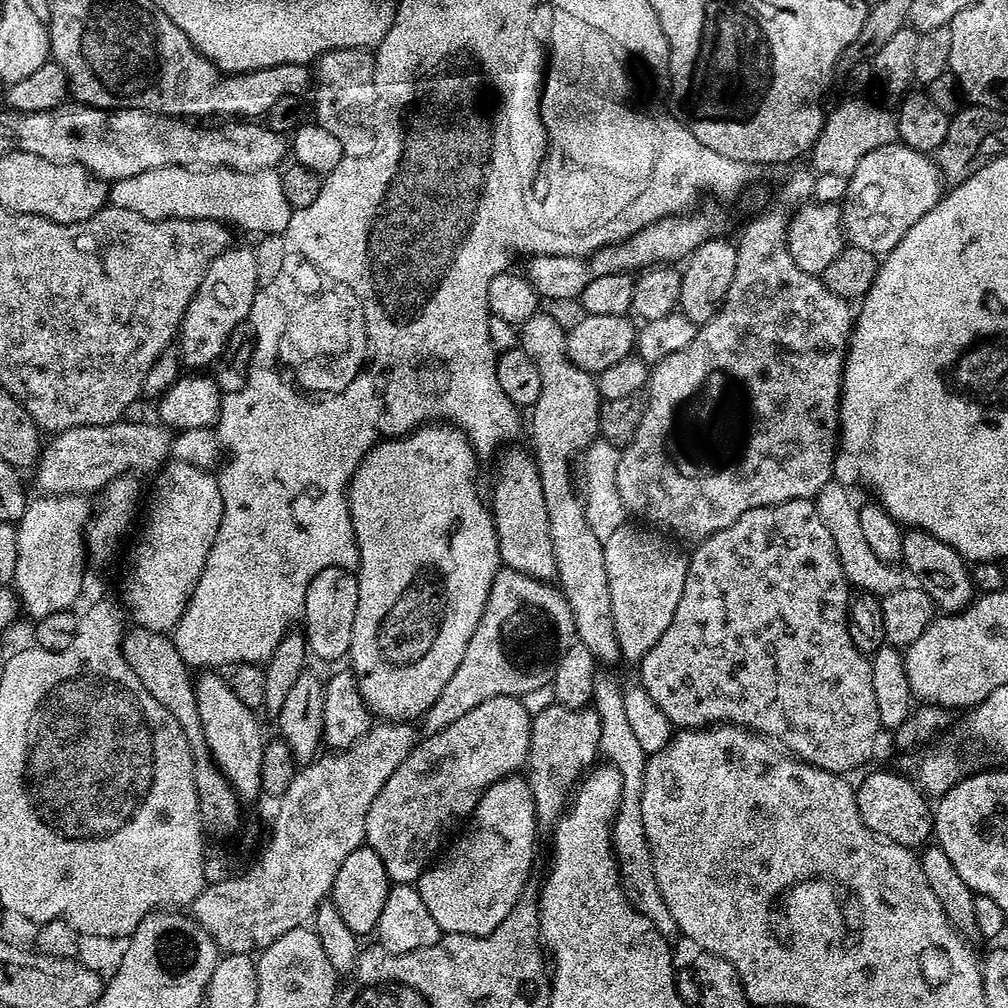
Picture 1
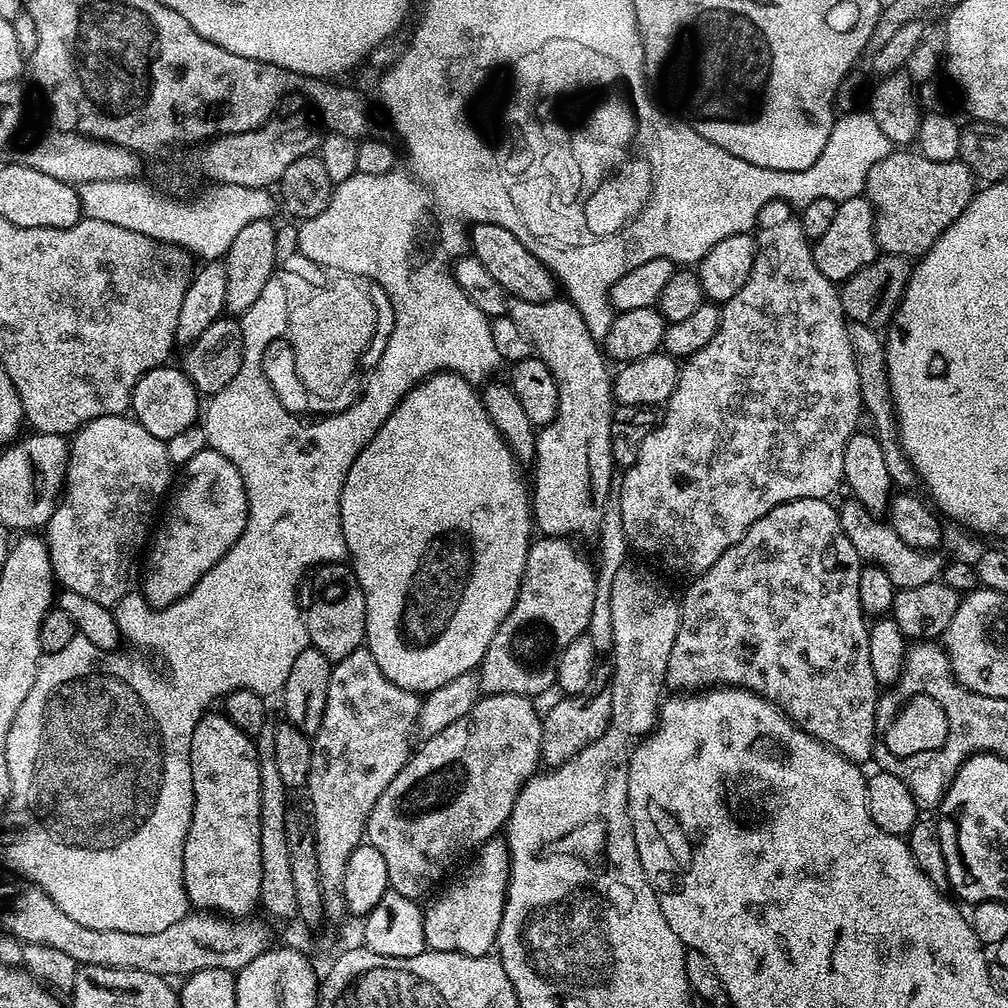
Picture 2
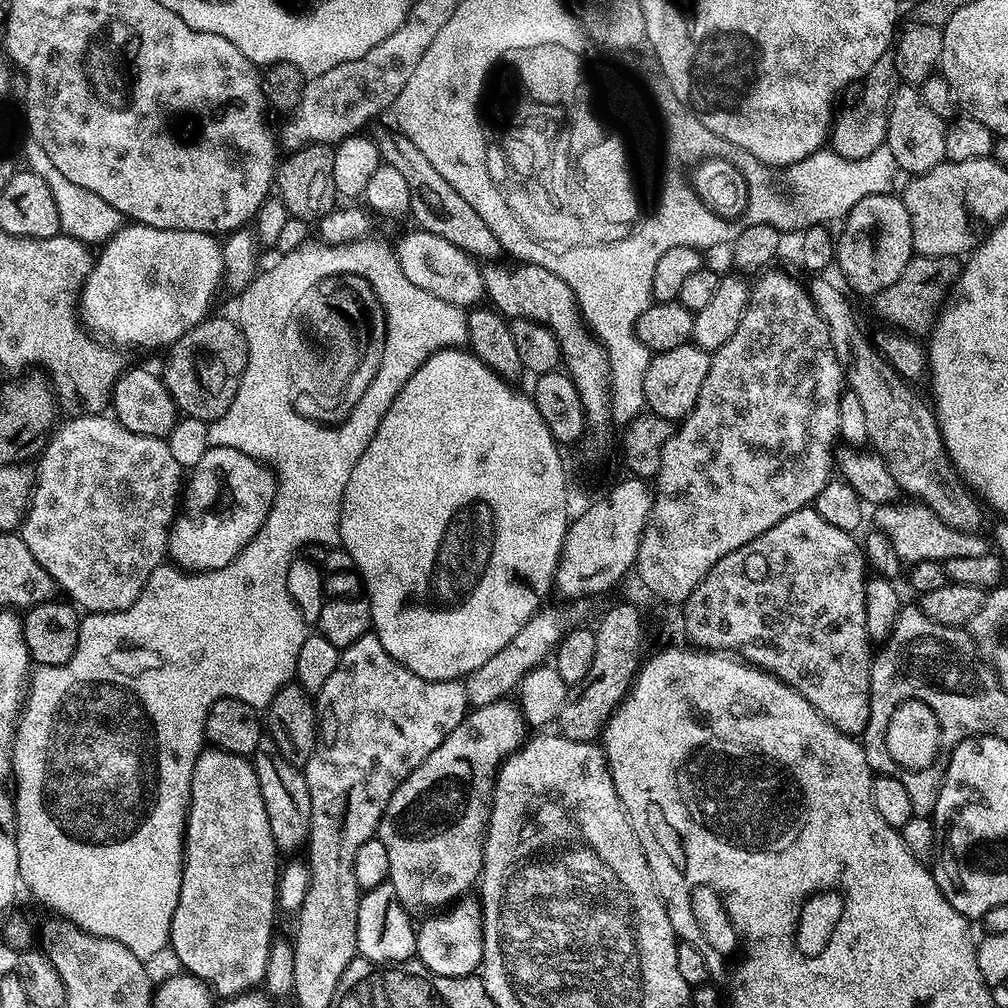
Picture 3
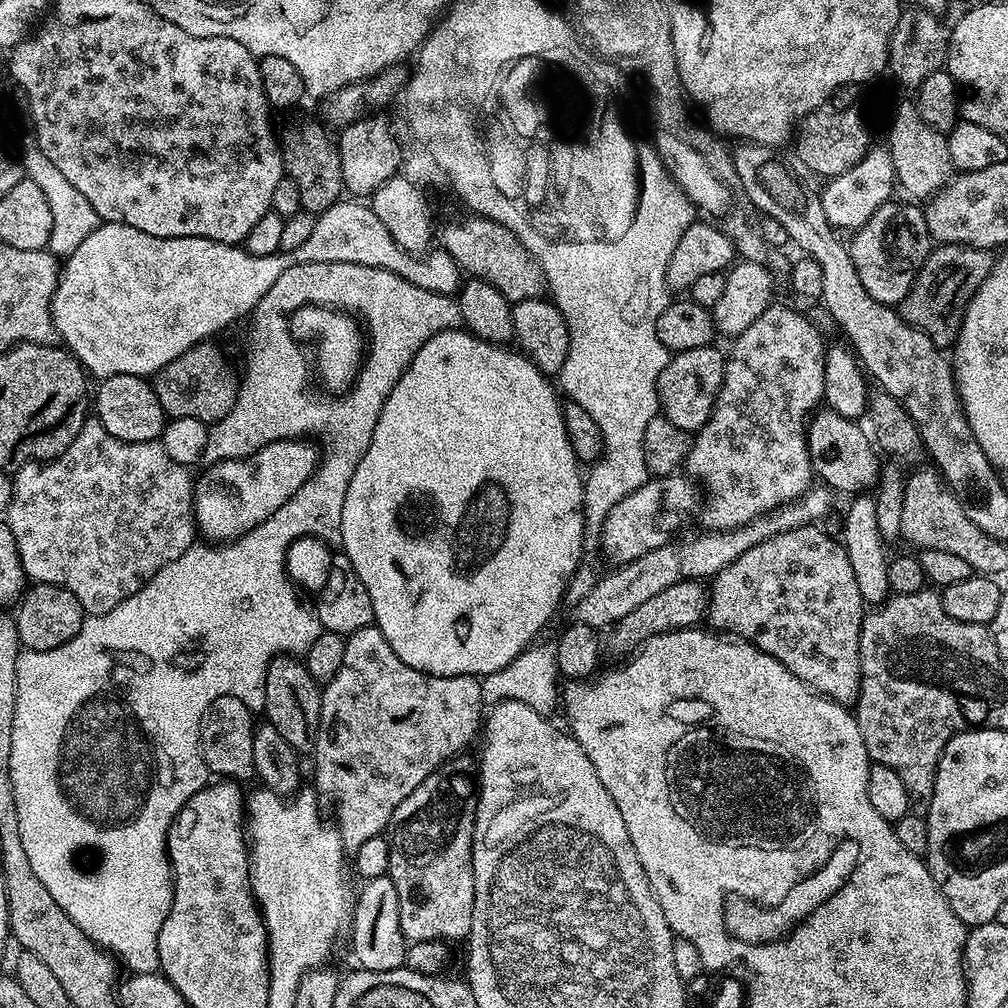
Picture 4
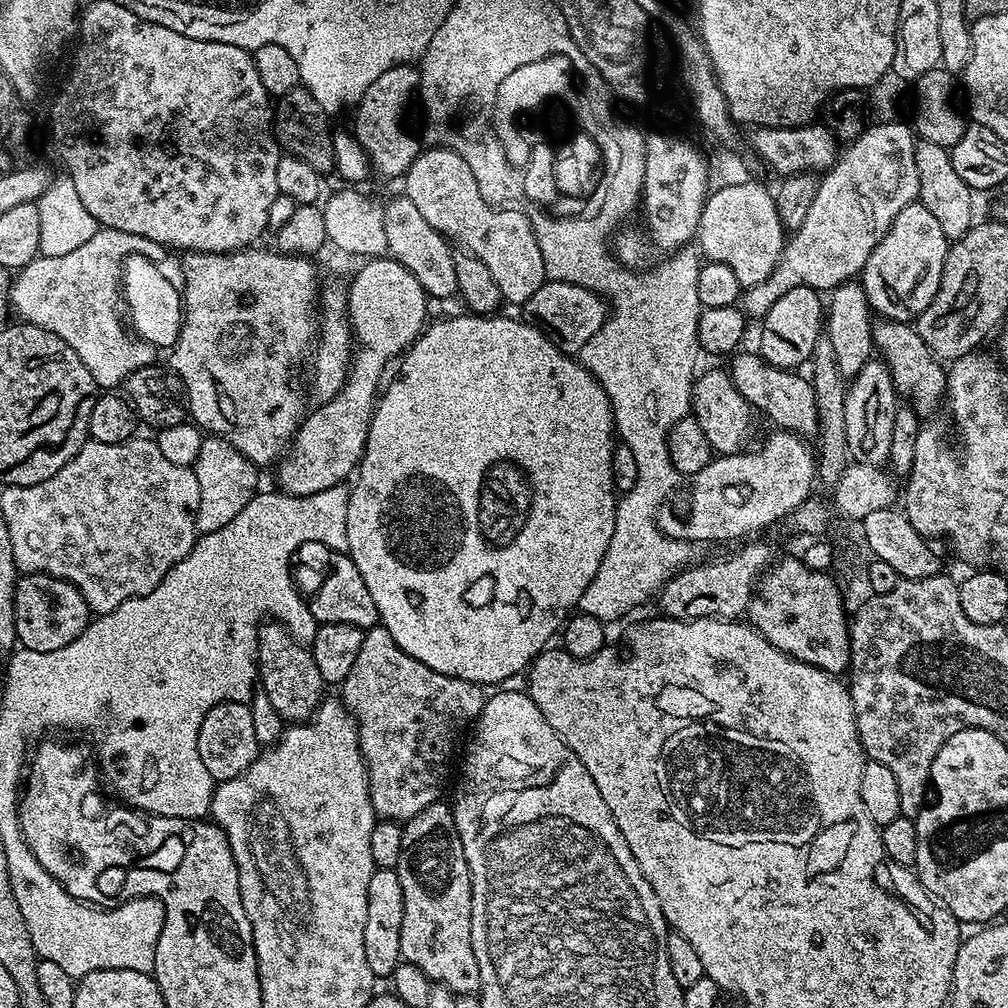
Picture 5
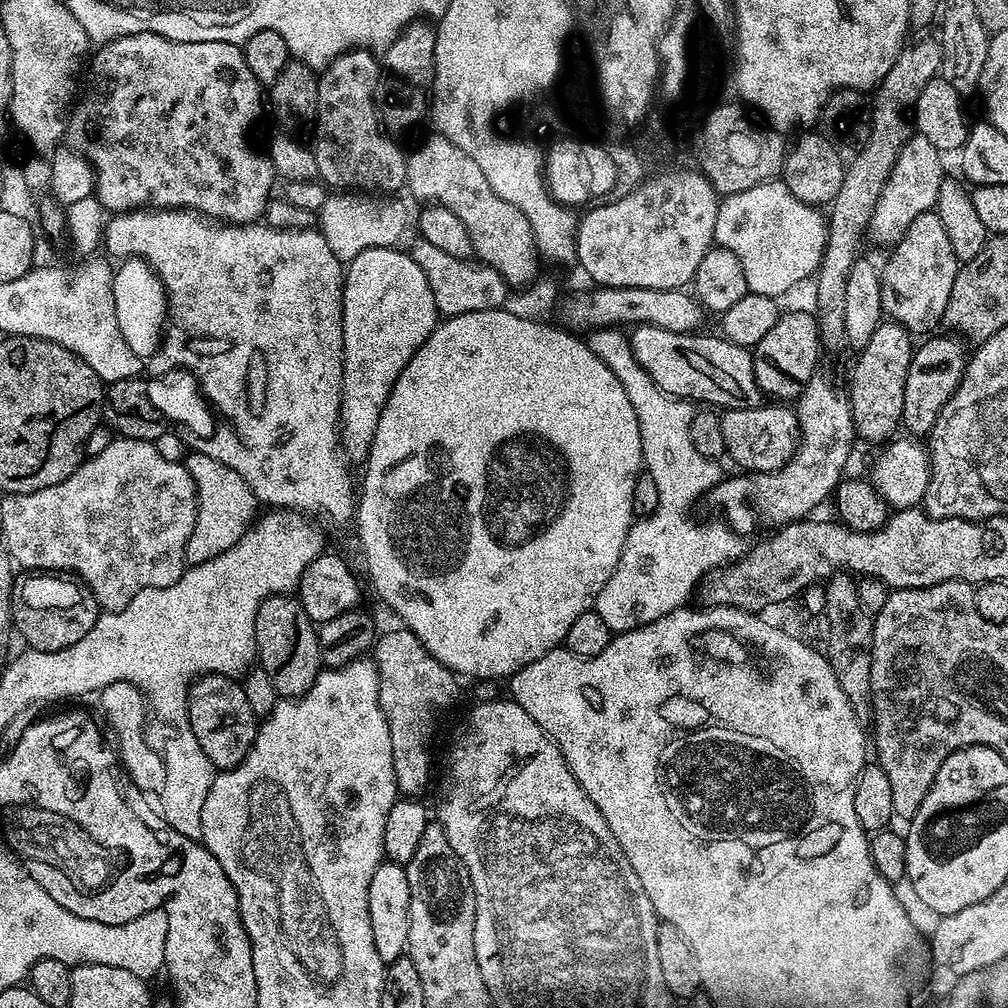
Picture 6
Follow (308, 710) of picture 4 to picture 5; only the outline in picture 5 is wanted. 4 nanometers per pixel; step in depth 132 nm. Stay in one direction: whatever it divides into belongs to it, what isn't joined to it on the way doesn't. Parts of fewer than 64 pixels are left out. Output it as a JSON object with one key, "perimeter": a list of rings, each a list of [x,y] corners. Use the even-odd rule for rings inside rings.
{"perimeter":[[[268,622],[260,629],[260,638],[256,645],[256,663],[258,665],[258,684],[270,698],[274,710],[289,725],[302,724],[316,715],[321,700],[326,696],[326,685],[318,666],[314,666],[311,651],[299,640],[295,640],[287,628],[279,622]]]}

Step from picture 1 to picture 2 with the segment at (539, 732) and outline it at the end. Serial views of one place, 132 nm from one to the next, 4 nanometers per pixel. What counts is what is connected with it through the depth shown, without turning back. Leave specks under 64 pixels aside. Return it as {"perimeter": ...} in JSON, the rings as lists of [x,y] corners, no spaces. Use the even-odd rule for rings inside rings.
{"perimeter":[[[597,670],[592,676],[590,686],[577,696],[563,695],[558,706],[542,716],[542,746],[540,759],[545,765],[564,764],[574,754],[578,754],[590,742],[602,738],[606,734],[608,724],[612,721],[612,690],[610,676],[607,671]]]}

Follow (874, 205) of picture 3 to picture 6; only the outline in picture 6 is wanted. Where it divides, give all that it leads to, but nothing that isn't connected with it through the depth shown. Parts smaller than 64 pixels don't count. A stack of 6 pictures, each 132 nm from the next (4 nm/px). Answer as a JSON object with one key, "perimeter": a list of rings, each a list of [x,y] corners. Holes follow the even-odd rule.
{"perimeter":[[[934,210],[919,214],[891,252],[888,265],[885,263],[882,268],[882,302],[885,313],[913,334],[931,333],[931,328],[943,321],[958,271],[954,246],[950,246],[950,238],[946,234],[946,226],[942,226],[942,218],[938,218]]]}

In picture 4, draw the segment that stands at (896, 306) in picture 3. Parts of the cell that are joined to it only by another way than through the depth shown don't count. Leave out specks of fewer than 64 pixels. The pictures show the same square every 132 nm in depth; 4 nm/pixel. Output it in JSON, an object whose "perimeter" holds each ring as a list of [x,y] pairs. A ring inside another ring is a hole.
{"perimeter":[[[941,244],[933,247],[924,259],[924,265],[920,267],[911,290],[898,305],[900,316],[910,326],[926,333],[939,349],[951,349],[960,333],[964,311],[968,309],[968,304],[982,282],[986,282],[993,263],[993,253],[987,248],[971,248],[965,244]]]}

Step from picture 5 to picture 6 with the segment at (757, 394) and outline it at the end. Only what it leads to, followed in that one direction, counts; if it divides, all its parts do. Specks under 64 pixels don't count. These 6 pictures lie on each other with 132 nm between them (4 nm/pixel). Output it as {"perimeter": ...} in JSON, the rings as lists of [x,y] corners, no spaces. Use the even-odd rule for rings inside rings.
{"perimeter":[[[640,324],[631,329],[628,337],[635,360],[669,396],[695,403],[712,402],[720,410],[745,407],[744,390],[757,389],[753,351],[723,339],[721,335],[702,333],[681,333],[653,324]]]}

